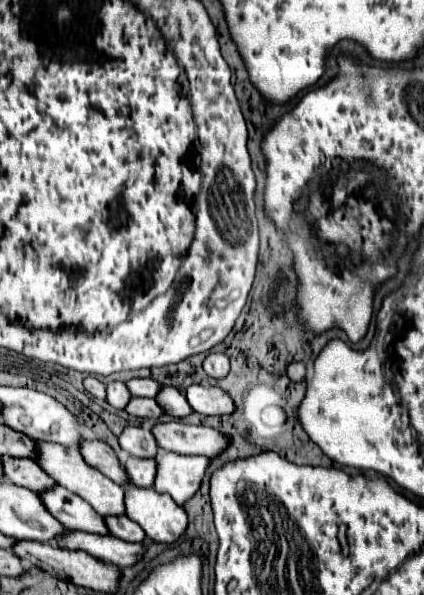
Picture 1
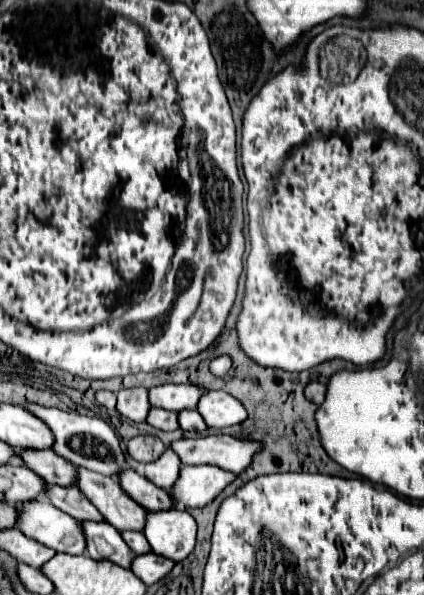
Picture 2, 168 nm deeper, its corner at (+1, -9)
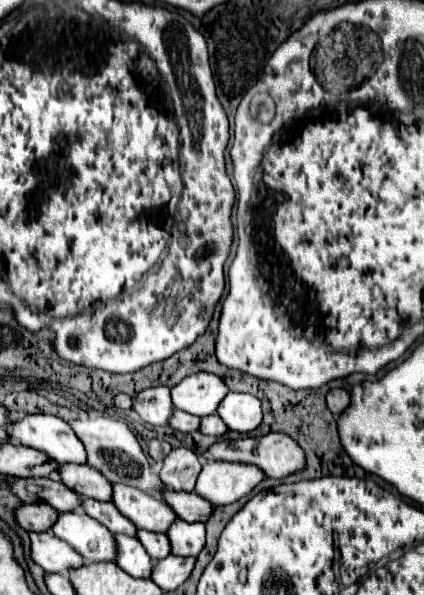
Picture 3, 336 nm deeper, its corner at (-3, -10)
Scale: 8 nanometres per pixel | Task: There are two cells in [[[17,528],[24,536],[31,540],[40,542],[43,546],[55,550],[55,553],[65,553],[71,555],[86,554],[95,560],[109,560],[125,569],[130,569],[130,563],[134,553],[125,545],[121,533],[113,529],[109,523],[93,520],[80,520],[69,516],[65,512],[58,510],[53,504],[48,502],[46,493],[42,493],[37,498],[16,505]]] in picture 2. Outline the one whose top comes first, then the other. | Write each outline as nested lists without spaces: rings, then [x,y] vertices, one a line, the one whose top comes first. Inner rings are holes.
[[[42,493],[37,498],[29,500],[29,502],[16,505],[16,514],[14,528],[17,528],[27,538],[31,538],[31,540],[40,542],[43,546],[55,550],[55,553],[71,555],[86,553],[85,537],[82,534],[79,521],[50,504],[46,493]]]
[[[80,520],[79,524],[85,537],[86,555],[95,560],[109,560],[130,569],[134,553],[125,545],[118,530],[104,520]]]

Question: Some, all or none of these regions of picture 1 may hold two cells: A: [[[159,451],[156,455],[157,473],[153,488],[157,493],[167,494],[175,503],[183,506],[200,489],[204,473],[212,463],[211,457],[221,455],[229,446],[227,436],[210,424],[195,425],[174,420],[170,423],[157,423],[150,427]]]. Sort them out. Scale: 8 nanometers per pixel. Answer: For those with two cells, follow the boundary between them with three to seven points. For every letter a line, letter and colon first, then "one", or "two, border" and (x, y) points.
A: two, border (159, 450), (185, 454), (210, 457)

